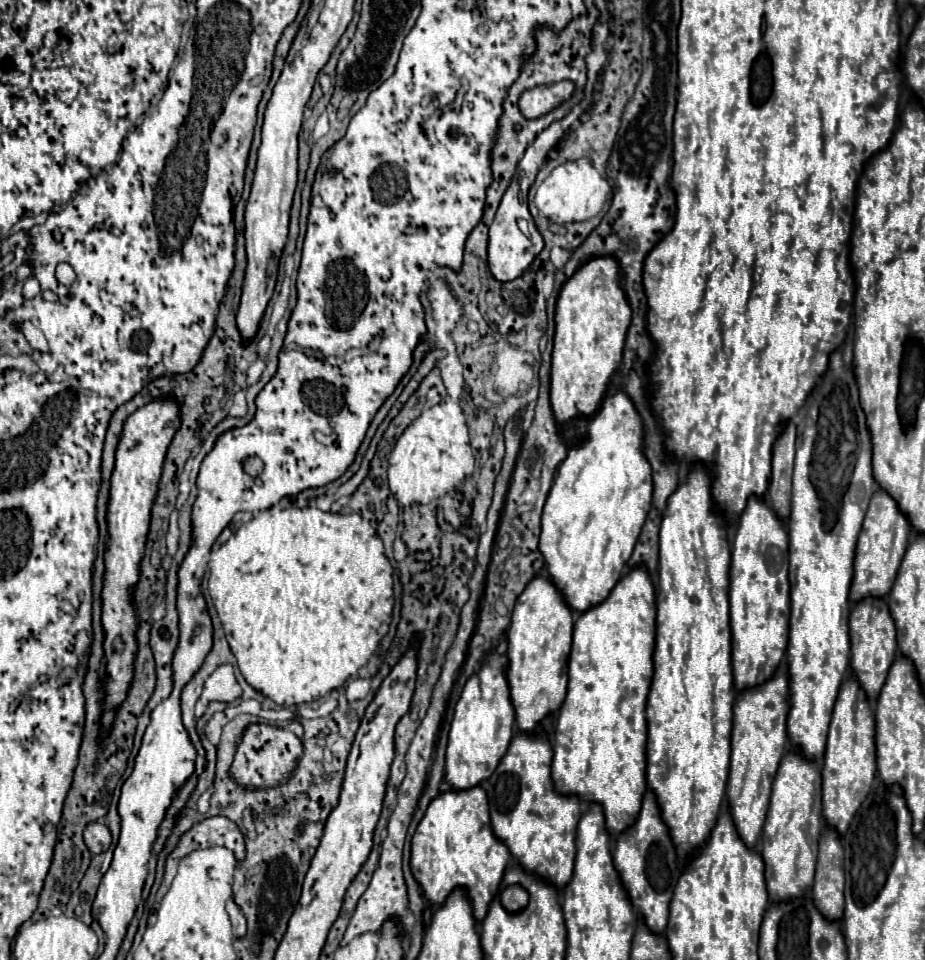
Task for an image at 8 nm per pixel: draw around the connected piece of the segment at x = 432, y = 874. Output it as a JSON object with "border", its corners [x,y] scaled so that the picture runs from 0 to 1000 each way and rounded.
{"border":[[[512,819],[510,823],[484,821],[463,838],[445,873],[443,902],[467,942],[478,942],[493,923],[499,923],[506,927],[515,958],[523,958],[549,900],[551,885],[534,871],[528,831],[521,819]]]}

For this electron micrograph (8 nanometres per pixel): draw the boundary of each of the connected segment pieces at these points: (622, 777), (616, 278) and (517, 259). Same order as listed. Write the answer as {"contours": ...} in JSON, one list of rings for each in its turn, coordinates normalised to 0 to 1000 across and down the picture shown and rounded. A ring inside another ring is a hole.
{"contours":[[[[692,590],[679,594],[662,613],[657,623],[621,648],[621,669],[614,692],[614,723],[603,740],[599,760],[597,813],[603,825],[623,827],[634,835],[646,835],[653,842],[655,863],[659,869],[675,867],[692,844],[698,821],[698,727],[705,710],[705,681],[709,656],[709,621],[707,608]]],[[[636,269],[605,300],[595,396],[595,417],[603,442],[646,429],[657,400],[672,377],[681,327],[679,310],[670,302],[670,275],[666,269]]],[[[634,104],[625,106],[610,123],[597,127],[590,135],[586,135],[579,146],[571,152],[571,156],[566,158],[564,167],[560,169],[560,175],[558,175],[558,181],[554,183],[554,190],[547,198],[547,202],[543,204],[543,210],[538,215],[538,221],[536,221],[536,227],[534,231],[530,233],[530,252],[528,252],[528,275],[530,275],[530,281],[532,285],[536,288],[536,292],[541,294],[547,294],[547,292],[556,292],[558,288],[564,288],[569,283],[569,279],[575,275],[575,271],[584,265],[586,256],[588,256],[588,250],[584,246],[584,242],[579,240],[577,235],[577,229],[571,221],[571,196],[575,194],[577,185],[579,185],[579,179],[584,177],[586,169],[590,167],[590,160],[603,150],[603,146],[608,144],[608,140],[627,123],[627,119],[634,115],[631,113]]]]}

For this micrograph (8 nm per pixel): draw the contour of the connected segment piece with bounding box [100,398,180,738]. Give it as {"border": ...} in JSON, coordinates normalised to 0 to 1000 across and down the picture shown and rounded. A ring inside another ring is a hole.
{"border":[[[173,415],[162,419],[160,423],[147,427],[136,440],[134,440],[134,448],[132,448],[132,456],[125,469],[125,488],[121,494],[121,502],[119,502],[119,523],[117,523],[117,552],[119,552],[119,563],[117,563],[117,575],[115,575],[115,598],[112,598],[112,615],[110,615],[110,652],[112,652],[112,681],[115,681],[115,708],[112,708],[112,719],[115,719],[115,731],[112,731],[112,746],[110,746],[110,765],[108,769],[112,769],[117,765],[117,756],[123,750],[123,742],[125,738],[132,733],[132,729],[136,727],[138,715],[143,710],[143,690],[145,690],[145,681],[147,681],[147,633],[138,623],[138,615],[147,608],[149,602],[149,594],[151,594],[151,583],[156,579],[156,569],[158,569],[158,556],[160,556],[160,548],[162,548],[162,531],[171,513],[171,500],[175,494],[175,481],[179,475],[179,469],[190,452],[190,448],[195,446],[195,435],[192,435],[192,421],[184,415]],[[125,667],[132,669],[132,677],[125,675]]]}

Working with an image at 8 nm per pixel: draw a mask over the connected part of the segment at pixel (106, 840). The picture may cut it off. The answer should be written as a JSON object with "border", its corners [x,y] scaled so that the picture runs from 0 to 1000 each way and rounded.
{"border":[[[97,856],[91,865],[91,877],[93,877],[93,881],[99,890],[108,890],[108,888],[119,883],[121,871],[119,871],[119,865],[112,858]]]}

